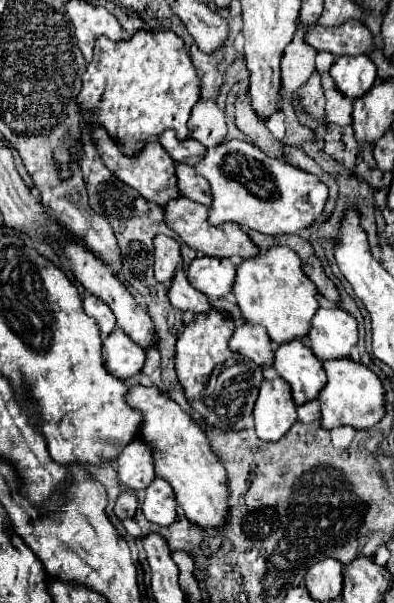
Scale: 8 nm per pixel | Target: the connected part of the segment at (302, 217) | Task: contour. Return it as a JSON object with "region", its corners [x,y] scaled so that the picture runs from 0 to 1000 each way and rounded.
{"region":[[[581,231],[576,237],[525,247],[495,284],[536,307],[541,337],[530,343],[530,370],[556,373],[591,367],[617,380],[647,380],[673,390],[749,386],[810,363],[830,333],[830,310],[810,294],[723,270],[718,264],[678,260],[632,234]]]}

